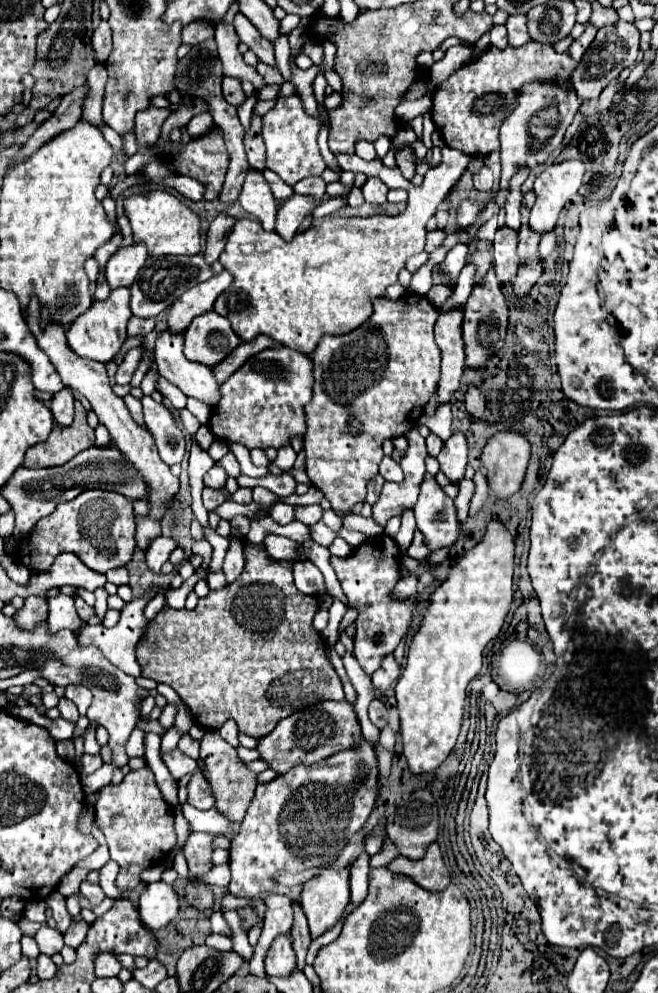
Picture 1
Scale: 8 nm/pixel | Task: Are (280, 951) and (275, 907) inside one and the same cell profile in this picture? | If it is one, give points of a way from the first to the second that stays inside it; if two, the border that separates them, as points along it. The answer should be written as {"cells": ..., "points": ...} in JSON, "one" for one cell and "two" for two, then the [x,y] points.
{"cells":"two","points":[[267,976],[265,970],[265,958],[268,954],[268,949],[270,949],[273,940],[278,935],[289,934]]}

